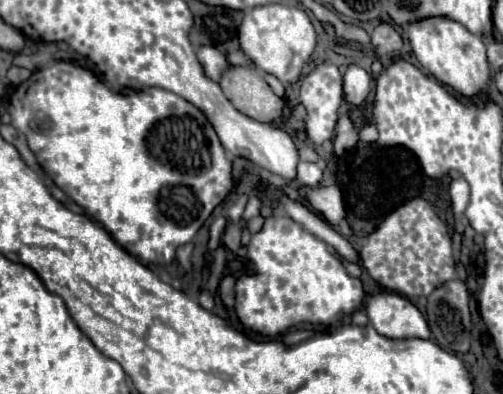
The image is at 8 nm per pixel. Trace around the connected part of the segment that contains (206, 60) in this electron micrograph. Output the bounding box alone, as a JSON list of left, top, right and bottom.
[197,45,229,81]

